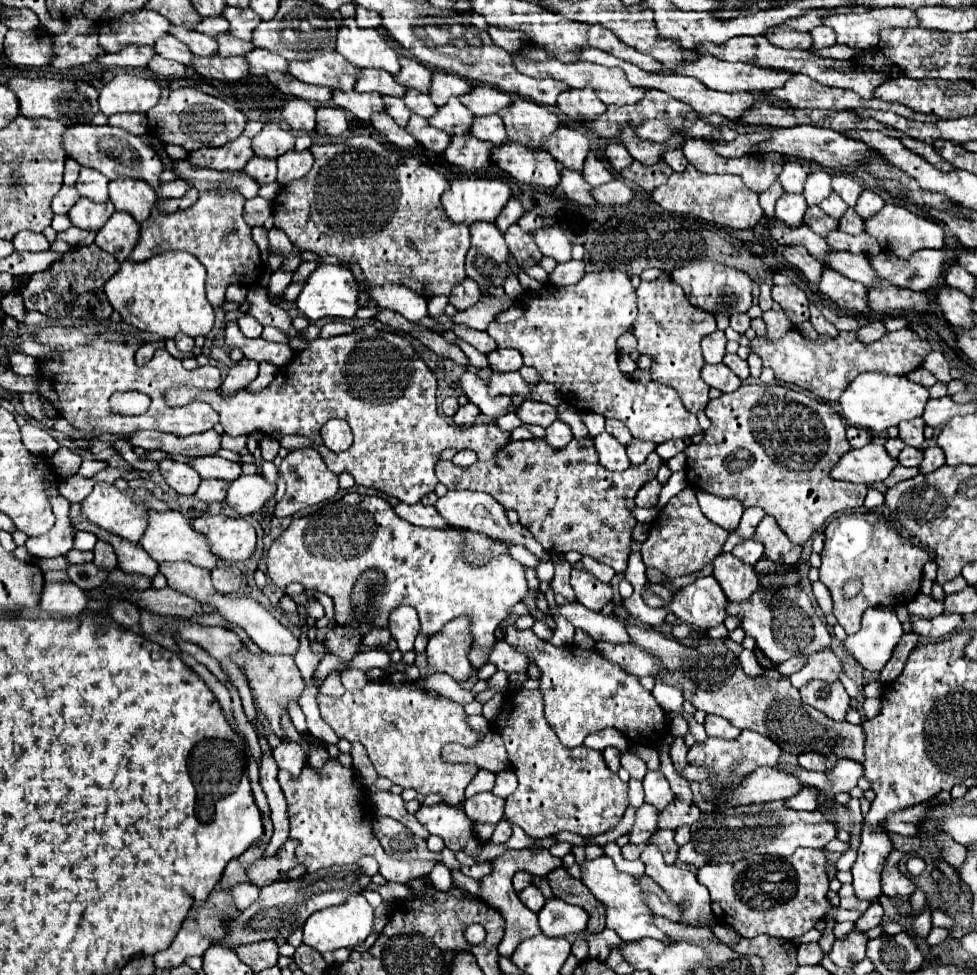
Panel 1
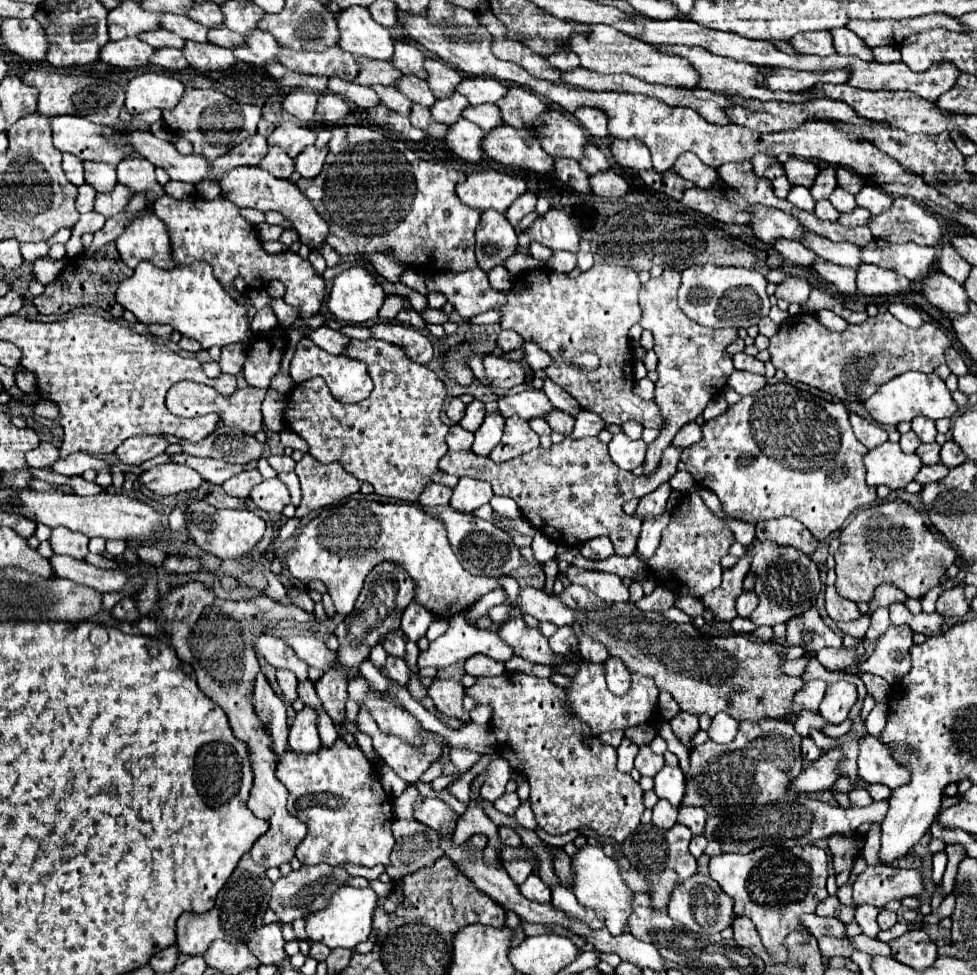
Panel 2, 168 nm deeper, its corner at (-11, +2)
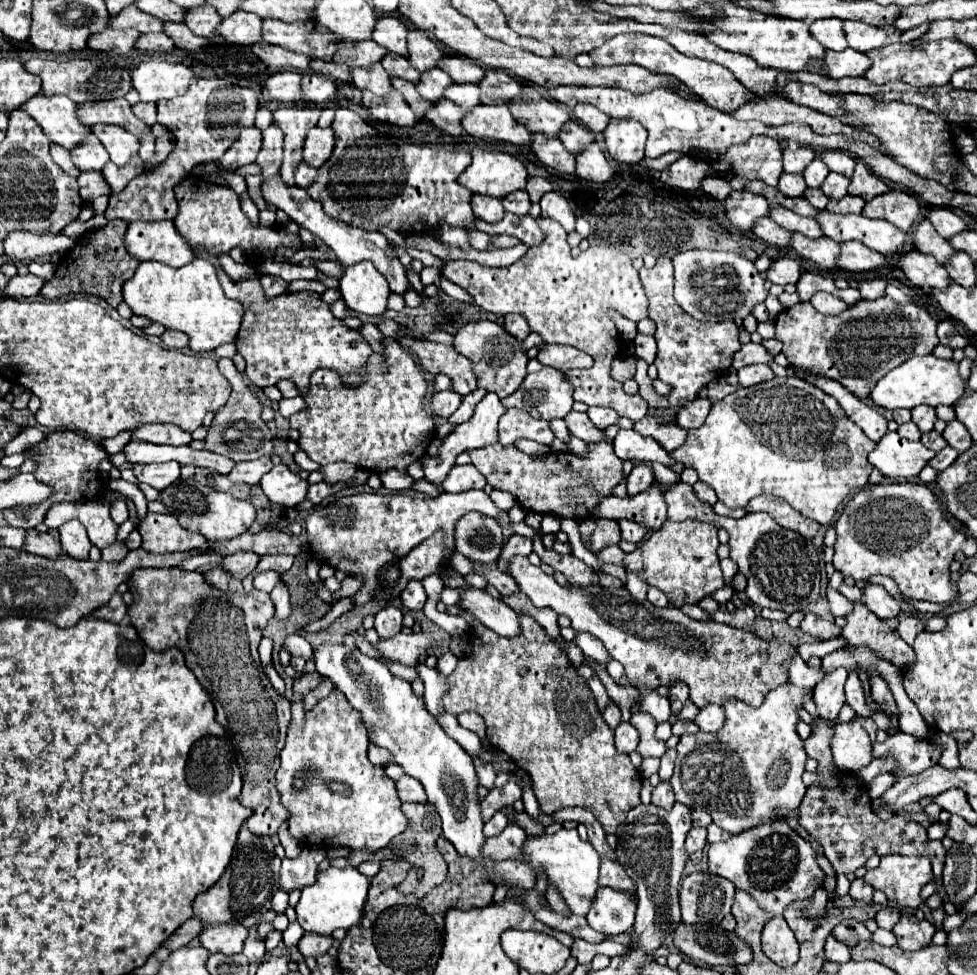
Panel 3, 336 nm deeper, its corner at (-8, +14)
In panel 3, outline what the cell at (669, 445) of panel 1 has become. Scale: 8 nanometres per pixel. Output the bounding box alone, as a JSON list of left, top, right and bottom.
[677,396,711,430]

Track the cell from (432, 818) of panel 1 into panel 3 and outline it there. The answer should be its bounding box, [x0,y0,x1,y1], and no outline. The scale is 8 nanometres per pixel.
[397,776,427,802]

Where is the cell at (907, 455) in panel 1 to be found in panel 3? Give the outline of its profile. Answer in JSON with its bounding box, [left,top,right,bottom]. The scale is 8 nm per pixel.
[921,430,947,452]

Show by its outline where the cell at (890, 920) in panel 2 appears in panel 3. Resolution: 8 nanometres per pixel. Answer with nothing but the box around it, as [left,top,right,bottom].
[875,908,901,930]

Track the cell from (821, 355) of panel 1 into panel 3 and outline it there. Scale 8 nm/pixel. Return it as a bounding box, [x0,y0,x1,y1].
[775,296,939,398]

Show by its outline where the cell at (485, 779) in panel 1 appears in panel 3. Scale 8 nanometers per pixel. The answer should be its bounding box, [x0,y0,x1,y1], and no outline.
[475,758,495,788]

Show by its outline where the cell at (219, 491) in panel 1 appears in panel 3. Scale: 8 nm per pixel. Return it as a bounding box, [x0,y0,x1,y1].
[229,456,273,484]

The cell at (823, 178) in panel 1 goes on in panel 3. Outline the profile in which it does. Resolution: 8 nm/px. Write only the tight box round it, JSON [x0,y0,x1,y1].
[803,158,829,188]

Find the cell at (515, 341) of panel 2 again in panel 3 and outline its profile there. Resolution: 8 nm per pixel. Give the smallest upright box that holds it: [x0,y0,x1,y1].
[503,314,531,340]

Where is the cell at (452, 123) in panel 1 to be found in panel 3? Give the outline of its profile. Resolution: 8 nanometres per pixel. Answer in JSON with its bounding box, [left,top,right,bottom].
[417,68,453,102]

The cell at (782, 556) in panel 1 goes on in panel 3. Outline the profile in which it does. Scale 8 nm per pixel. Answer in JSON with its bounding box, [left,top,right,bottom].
[747,496,821,540]

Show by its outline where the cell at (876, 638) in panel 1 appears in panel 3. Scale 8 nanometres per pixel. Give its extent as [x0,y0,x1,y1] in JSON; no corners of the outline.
[897,616,925,644]

